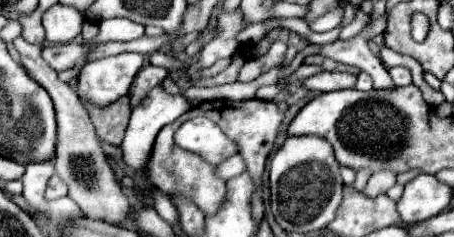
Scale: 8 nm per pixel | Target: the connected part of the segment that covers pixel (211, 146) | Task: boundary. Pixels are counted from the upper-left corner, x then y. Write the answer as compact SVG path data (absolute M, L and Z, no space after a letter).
M206 117L186 121L174 135L176 145L202 155L208 163L222 163L236 153L234 141L230 141L218 125Z

